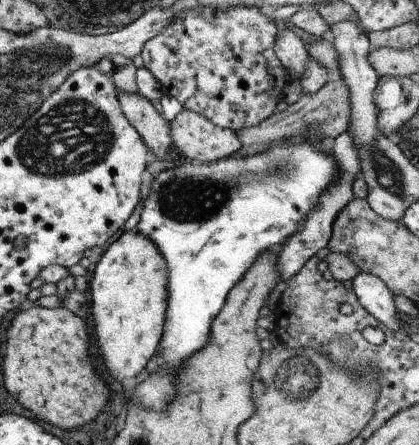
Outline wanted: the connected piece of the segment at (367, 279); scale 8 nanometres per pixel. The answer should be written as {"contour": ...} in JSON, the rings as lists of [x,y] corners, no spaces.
{"contour":[[[361,271],[352,283],[353,292],[371,316],[375,316],[389,330],[401,331],[394,294],[385,282],[373,274]]]}

